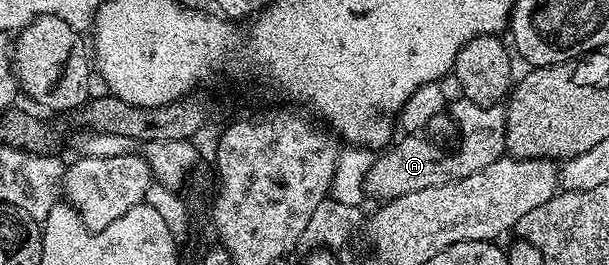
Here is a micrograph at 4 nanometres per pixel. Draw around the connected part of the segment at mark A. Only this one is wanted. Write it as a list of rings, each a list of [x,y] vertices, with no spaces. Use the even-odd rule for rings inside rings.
[[[463,97],[450,103],[450,115],[456,118],[456,127],[460,130],[460,148],[457,151],[443,151],[436,143],[431,143],[420,133],[408,133],[397,138],[394,145],[383,150],[373,158],[372,167],[364,178],[364,194],[376,198],[376,201],[397,199],[406,193],[418,193],[418,189],[430,189],[450,185],[486,169],[505,154],[504,145],[504,107],[483,107]]]

